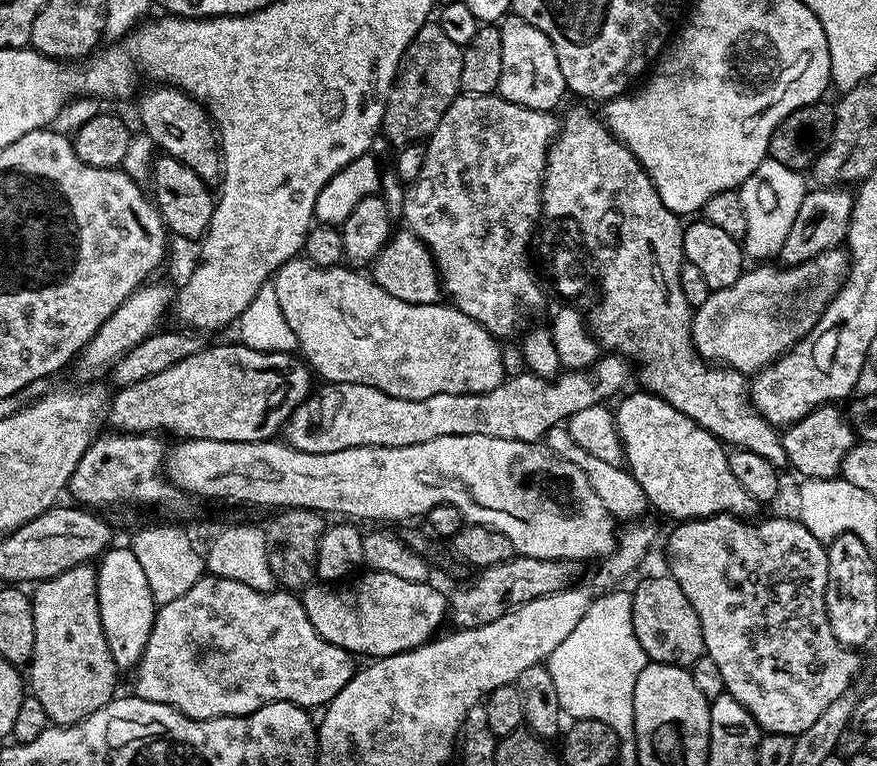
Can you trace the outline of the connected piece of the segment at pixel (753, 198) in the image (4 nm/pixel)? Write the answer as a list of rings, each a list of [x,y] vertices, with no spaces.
[[[765,158],[740,185],[738,191],[742,198],[742,207],[746,210],[746,234],[742,241],[745,257],[756,259],[756,262],[768,262],[779,257],[782,242],[790,234],[790,226],[802,206],[806,191],[805,177],[799,172],[782,166],[782,162]]]

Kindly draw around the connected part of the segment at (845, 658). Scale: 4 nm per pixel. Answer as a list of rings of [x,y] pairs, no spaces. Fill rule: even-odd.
[[[707,516],[701,520],[685,520],[675,525],[676,529],[668,536],[668,568],[667,571],[682,586],[682,594],[690,598],[690,606],[694,606],[694,614],[698,614],[698,622],[702,622],[702,638],[707,656],[714,658],[718,671],[722,673],[724,691],[733,696],[758,722],[764,732],[786,734],[798,737],[802,730],[807,730],[817,720],[822,710],[834,702],[834,698],[842,698],[842,694],[853,687],[852,679],[860,672],[859,651],[844,648],[834,638],[834,630],[830,630],[830,618],[826,618],[826,562],[828,550],[826,544],[810,534],[810,531],[799,520],[757,519],[753,522],[738,516]]]

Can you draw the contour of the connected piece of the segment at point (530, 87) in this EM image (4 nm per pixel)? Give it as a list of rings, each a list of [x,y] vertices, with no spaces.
[[[509,14],[499,21],[502,34],[502,78],[499,95],[504,99],[521,104],[534,110],[552,112],[566,96],[562,66],[558,66],[558,54],[554,54],[554,46],[542,30],[530,26],[520,16]]]

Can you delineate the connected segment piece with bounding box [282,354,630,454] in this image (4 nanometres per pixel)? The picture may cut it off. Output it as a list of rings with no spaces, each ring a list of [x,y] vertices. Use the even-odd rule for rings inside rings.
[[[604,354],[588,370],[564,370],[551,379],[535,376],[529,371],[507,377],[503,384],[482,394],[434,394],[434,398],[407,400],[394,398],[374,386],[361,384],[330,384],[317,387],[293,410],[282,429],[283,439],[299,452],[334,454],[334,450],[350,450],[362,446],[414,446],[450,434],[490,434],[494,438],[510,438],[518,442],[540,442],[555,424],[567,421],[580,410],[608,402],[615,392],[623,393],[630,376],[630,364],[623,356]]]

